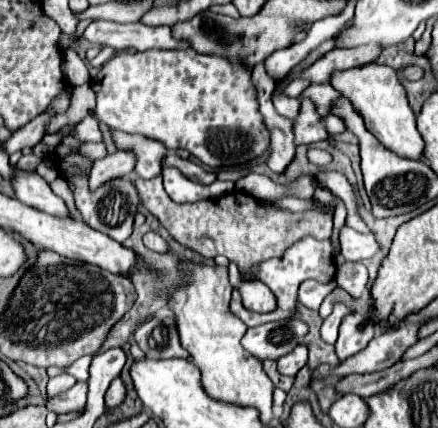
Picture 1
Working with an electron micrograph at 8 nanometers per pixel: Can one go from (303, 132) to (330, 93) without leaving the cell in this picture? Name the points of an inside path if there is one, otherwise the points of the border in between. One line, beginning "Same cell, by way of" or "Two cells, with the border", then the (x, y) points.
Two cells, with the border (301, 101), (305, 100), (306, 98), (308, 100), (311, 100), (315, 104), (315, 109), (319, 111), (319, 113), (321, 113), (321, 116)

